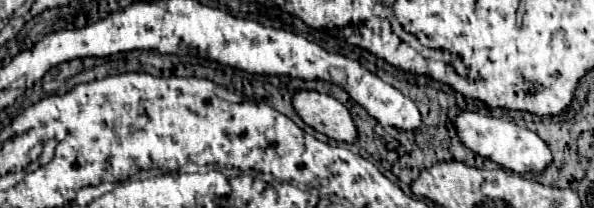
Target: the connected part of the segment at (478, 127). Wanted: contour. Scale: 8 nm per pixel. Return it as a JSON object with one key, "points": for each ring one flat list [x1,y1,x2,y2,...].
{"points":[[461,111,455,115,453,125,457,129,457,135,461,137,461,143,471,149,473,153,487,157,495,163,499,163,501,167,513,171,513,173,527,173,527,171,543,171,549,163,551,163,551,151,549,147,543,143,543,139,539,139,533,131,515,125,513,121,507,119,495,119,491,115,481,115,477,111]]}

